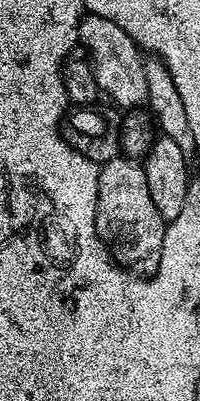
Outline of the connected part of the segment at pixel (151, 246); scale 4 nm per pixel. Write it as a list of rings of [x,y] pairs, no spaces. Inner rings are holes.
[[[124,154],[108,157],[97,173],[98,228],[102,236],[116,243],[123,258],[147,268],[156,264],[161,243],[161,220],[153,208],[146,175],[136,159]]]

